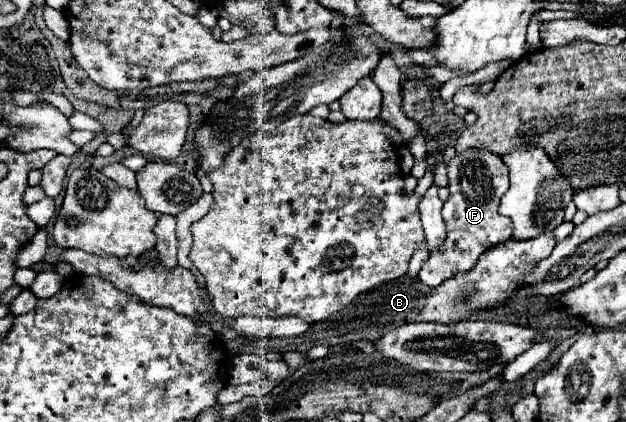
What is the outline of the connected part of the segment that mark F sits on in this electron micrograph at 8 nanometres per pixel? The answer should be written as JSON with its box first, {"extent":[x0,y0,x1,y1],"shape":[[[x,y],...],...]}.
{"extent":[417,149,513,287],"shape":[[[467,149],[447,165],[451,195],[443,205],[443,221],[447,227],[445,245],[439,251],[431,251],[429,259],[423,263],[417,277],[425,285],[437,287],[441,285],[441,281],[447,281],[457,273],[473,269],[473,265],[477,263],[481,253],[485,253],[485,249],[491,249],[493,245],[511,239],[513,223],[511,219],[499,215],[499,201],[509,189],[507,171],[509,169],[505,167],[499,155],[477,149]]]}

